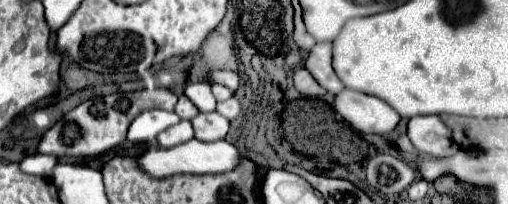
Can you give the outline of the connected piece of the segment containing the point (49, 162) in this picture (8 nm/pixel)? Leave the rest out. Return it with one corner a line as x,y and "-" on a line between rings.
33,154
33,156
27,156
23,158
23,162
19,164
19,168
27,174
39,174
39,176
51,176
53,168
61,162
61,158
53,156
53,154

